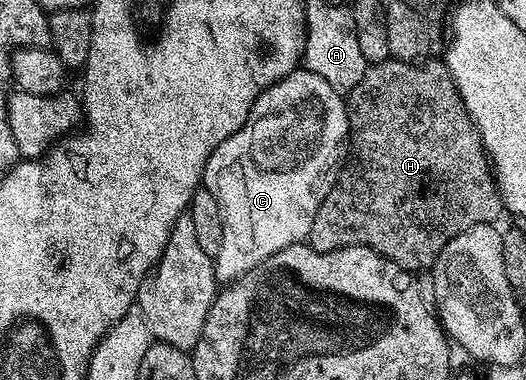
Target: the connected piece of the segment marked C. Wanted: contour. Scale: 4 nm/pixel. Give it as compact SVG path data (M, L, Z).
M306 69L290 71L284 79L260 93L245 125L213 149L203 170L202 186L213 193L217 209L221 209L221 249L213 256L215 277L220 284L235 282L249 273L249 269L261 265L261 261L273 257L273 253L281 253L281 249L302 243L310 236L317 206L315 182L334 157L339 142L342 139L344 142L348 135L344 96L317 73Z

